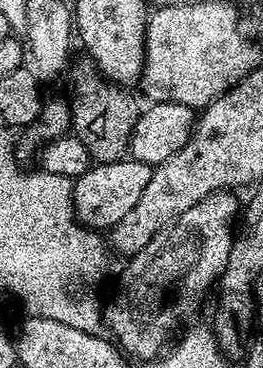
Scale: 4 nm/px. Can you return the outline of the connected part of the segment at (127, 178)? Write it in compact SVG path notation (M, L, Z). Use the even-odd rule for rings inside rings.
M125 157L114 161L113 163L96 163L89 166L86 173L82 173L72 184L72 207L76 211L76 218L85 228L88 229L111 229L134 209L138 197L142 197L143 191L146 190L146 184L150 182L152 176L153 164L143 163L131 157Z

